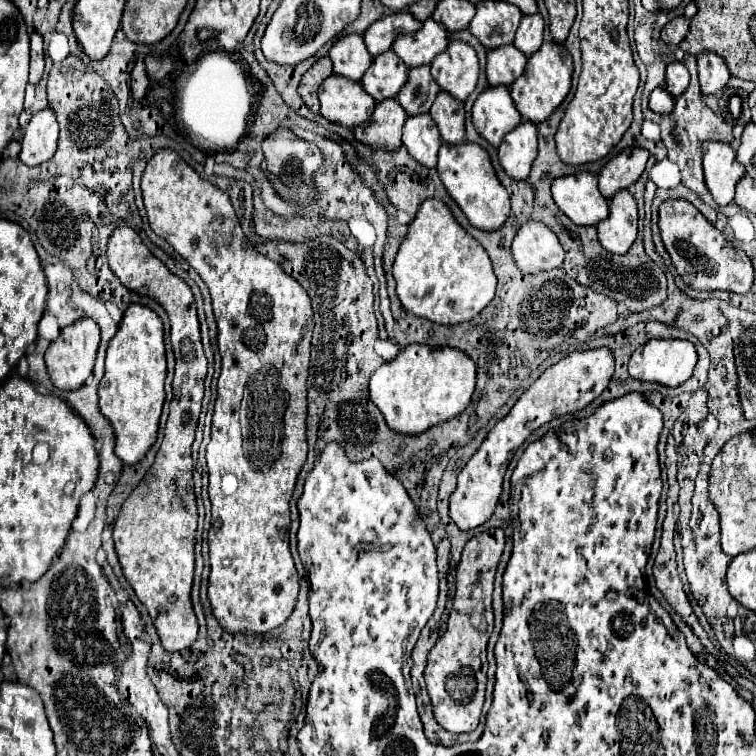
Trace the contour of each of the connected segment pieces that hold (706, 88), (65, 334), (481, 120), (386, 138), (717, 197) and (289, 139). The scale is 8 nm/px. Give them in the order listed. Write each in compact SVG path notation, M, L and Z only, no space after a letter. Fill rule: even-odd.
M702 53L696 59L698 59L698 77L702 93L710 95L722 91L730 79L730 69L726 61L714 53Z
M84 317L84 319L74 321L72 325L64 327L60 331L58 339L52 341L52 345L46 351L46 367L48 367L52 383L60 389L78 389L78 387L82 387L82 383L92 373L98 345L100 345L100 329L94 323L94 319Z
M498 85L498 87L486 87L478 95L472 107L472 121L476 131L490 145L498 147L504 135L522 121L522 115L514 107L508 87Z
M384 99L376 105L372 117L354 129L358 141L372 147L398 149L402 145L402 125L408 119L396 99Z
M706 141L704 147L704 179L714 201L724 207L734 199L734 185L744 175L744 167L736 161L736 153L728 143Z
M276 129L270 133L262 143L262 151L268 171L286 187L312 185L314 175L324 167L324 155L318 147L296 137L290 129Z

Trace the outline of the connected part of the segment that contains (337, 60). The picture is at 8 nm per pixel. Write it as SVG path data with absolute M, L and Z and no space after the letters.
M344 35L330 49L330 59L334 63L334 73L360 81L366 69L372 65L372 57L364 47L362 35Z

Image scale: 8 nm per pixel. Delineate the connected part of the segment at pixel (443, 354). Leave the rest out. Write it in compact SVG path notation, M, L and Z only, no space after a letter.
M408 345L372 373L370 399L382 411L390 429L416 435L462 413L472 399L474 385L476 363L460 349Z

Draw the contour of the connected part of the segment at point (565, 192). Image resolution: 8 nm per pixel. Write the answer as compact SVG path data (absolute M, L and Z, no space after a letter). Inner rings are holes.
M586 171L558 177L552 183L552 197L560 211L576 225L596 225L608 215L608 199L602 199L596 175Z

